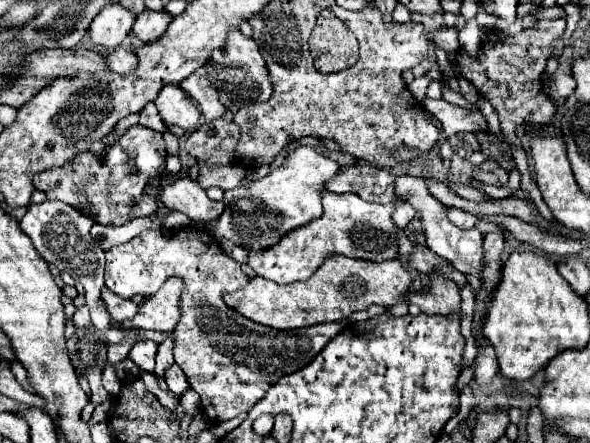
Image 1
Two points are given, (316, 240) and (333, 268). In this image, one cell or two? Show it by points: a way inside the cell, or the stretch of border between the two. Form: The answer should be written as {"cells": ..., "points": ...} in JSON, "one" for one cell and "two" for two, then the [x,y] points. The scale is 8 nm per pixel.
{"cells":"two","points":[[258,276],[282,286],[307,281],[318,271],[326,259],[336,255],[378,263],[399,259]]}

